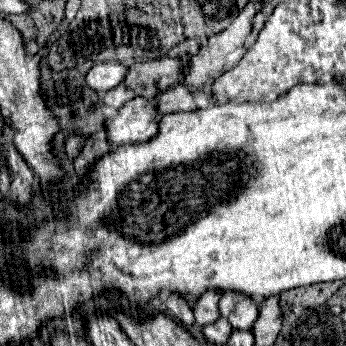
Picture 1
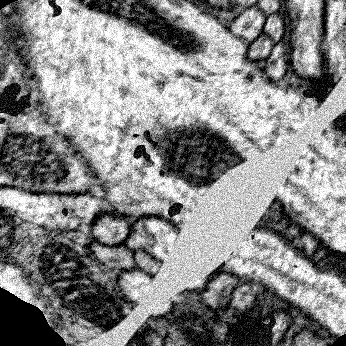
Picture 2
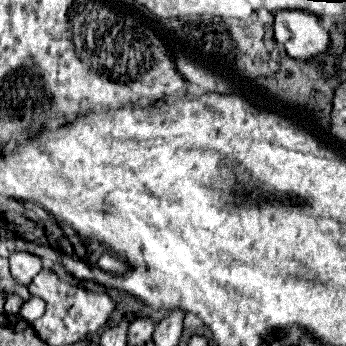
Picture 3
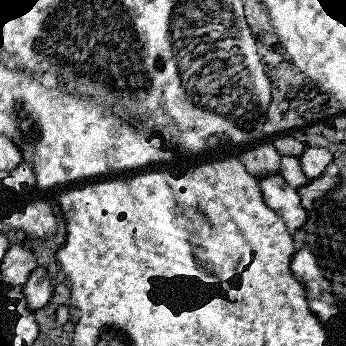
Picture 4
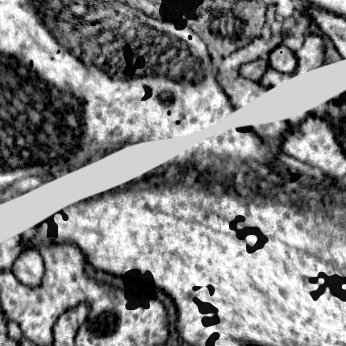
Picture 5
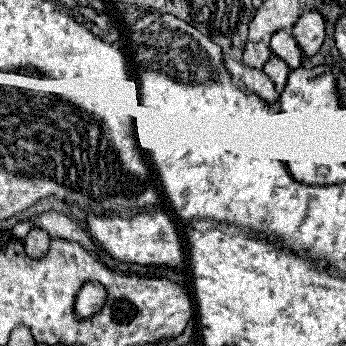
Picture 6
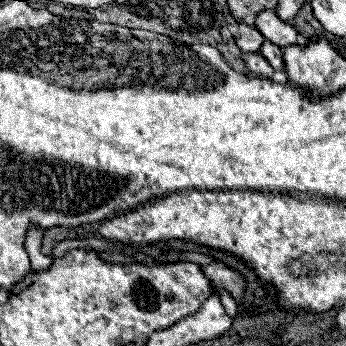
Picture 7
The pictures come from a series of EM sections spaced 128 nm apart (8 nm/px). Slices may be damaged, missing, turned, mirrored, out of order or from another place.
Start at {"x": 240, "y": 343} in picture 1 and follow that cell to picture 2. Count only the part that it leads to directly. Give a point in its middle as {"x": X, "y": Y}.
{"x": 271, "y": 1}

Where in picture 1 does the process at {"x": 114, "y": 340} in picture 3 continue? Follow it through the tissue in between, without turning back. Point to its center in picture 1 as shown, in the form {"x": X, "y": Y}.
{"x": 240, "y": 312}

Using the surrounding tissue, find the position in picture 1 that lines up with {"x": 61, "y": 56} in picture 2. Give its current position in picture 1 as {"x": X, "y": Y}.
{"x": 314, "y": 160}

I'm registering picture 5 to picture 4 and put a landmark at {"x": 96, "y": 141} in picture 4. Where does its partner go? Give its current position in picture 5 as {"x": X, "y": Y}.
{"x": 85, "y": 205}

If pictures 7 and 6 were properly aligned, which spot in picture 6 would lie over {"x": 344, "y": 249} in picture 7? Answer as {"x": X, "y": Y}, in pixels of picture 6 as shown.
{"x": 292, "y": 319}

